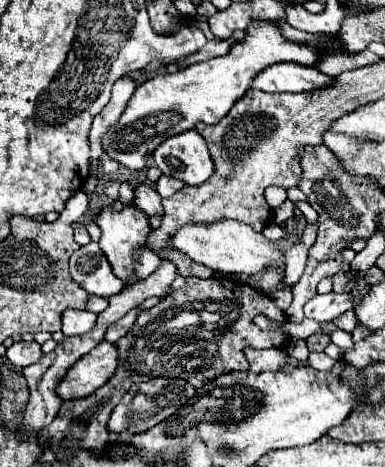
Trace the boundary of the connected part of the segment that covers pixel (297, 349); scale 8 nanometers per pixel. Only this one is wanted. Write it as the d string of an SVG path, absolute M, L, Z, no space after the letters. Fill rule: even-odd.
M290 340L288 346L286 346L288 354L296 360L296 362L306 362L308 360L308 348L306 348L306 342L304 340Z

